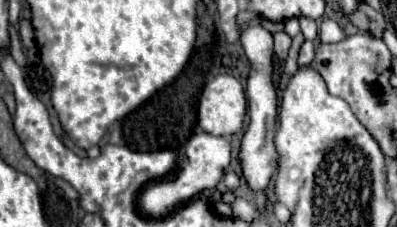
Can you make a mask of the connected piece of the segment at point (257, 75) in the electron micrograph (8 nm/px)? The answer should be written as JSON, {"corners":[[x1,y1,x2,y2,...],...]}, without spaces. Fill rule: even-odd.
{"corners":[[252,25,246,27,242,33,242,47,252,63,252,71,248,77,248,87,246,87,246,97,250,103,250,125,244,133,242,139,242,149,240,149,240,161,242,161,242,171,244,177,248,181,248,185,252,187,252,191,256,193,256,203,258,203,258,211,264,209,266,197,264,197,264,189,270,185,272,175,276,173,276,149,274,149,274,133,276,133,276,89,272,85,272,35,270,31,266,31,262,25]]}

